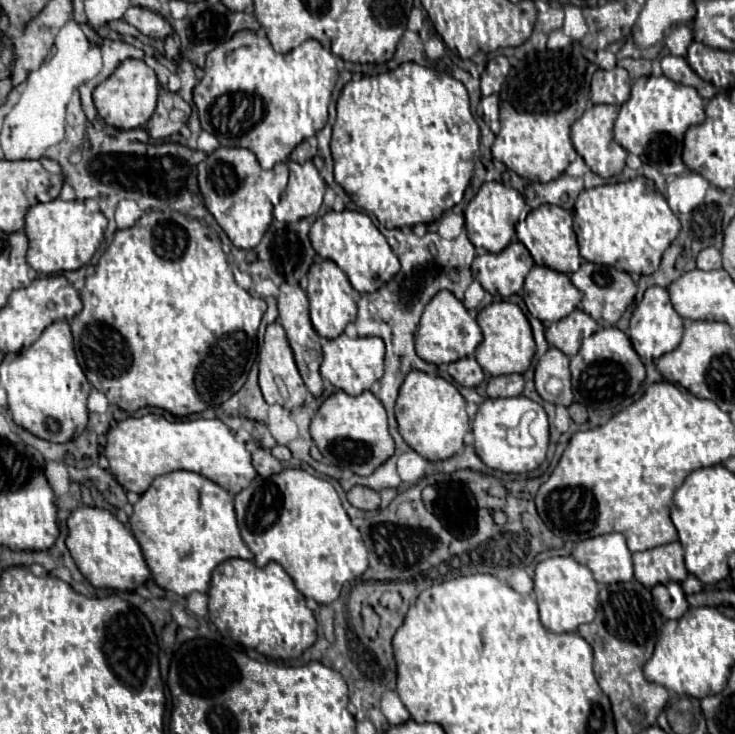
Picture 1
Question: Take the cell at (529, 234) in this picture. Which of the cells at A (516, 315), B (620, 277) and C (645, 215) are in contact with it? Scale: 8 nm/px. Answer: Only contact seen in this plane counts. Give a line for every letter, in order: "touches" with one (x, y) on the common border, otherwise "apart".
A: apart
B: touches (578, 268)
C: touches (576, 236)

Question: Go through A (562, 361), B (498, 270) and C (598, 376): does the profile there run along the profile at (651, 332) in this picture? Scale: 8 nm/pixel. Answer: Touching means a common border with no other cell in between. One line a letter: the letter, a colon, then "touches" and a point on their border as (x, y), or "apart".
A: apart
B: apart
C: touches (634, 348)

